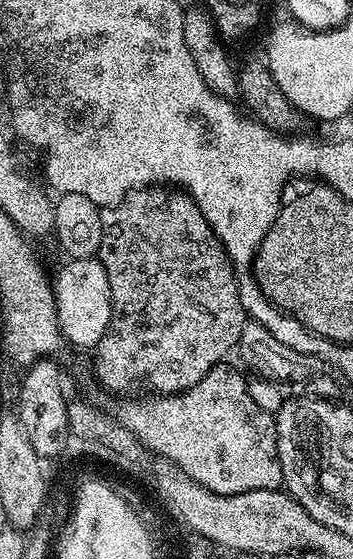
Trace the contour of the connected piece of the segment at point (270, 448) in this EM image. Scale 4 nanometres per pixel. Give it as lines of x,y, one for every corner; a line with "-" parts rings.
224,368
211,369
184,393
133,396
121,400
124,402
114,412
115,420
141,446
167,453
173,466
181,469
185,476
218,495
230,495
234,490
279,489
283,486
284,476
276,450
276,418
273,414
262,411
262,407
258,407
258,403
250,399
246,377
236,369

